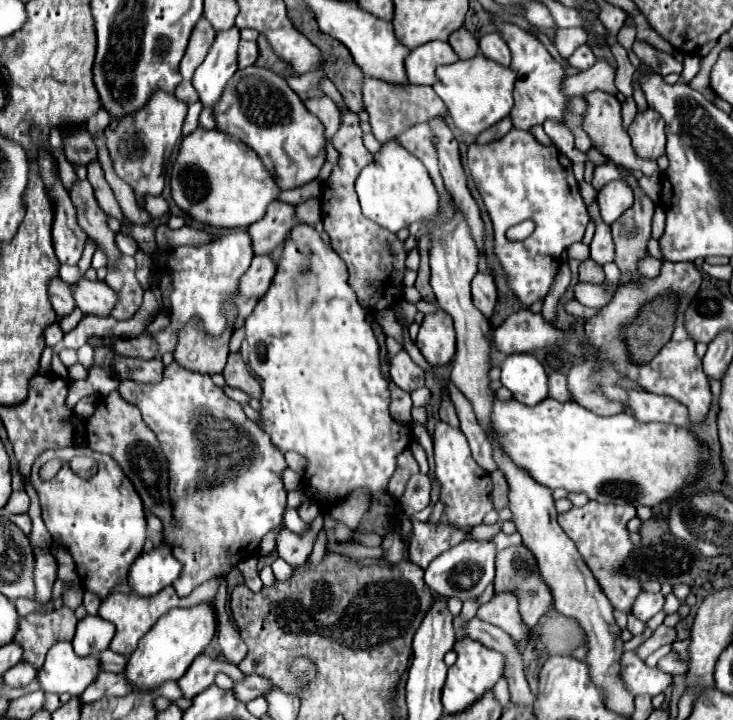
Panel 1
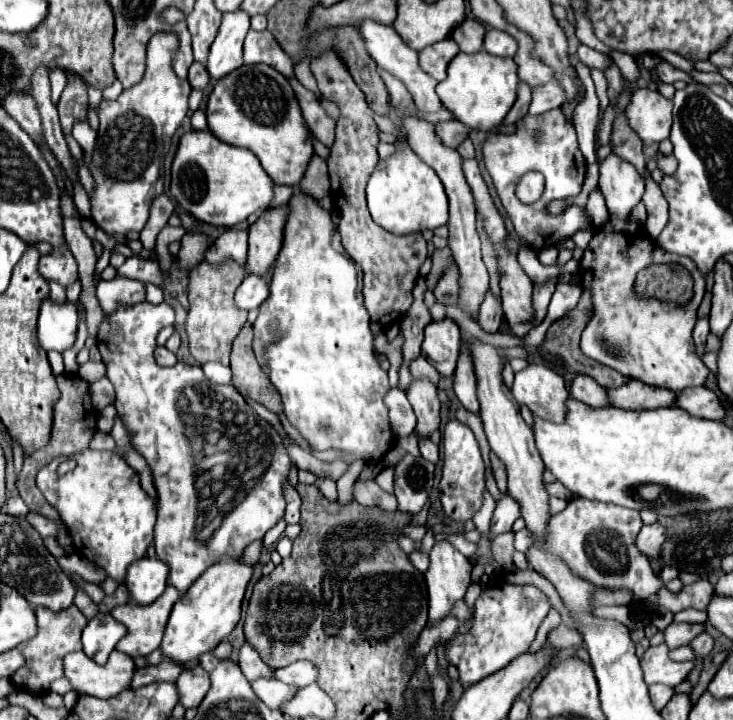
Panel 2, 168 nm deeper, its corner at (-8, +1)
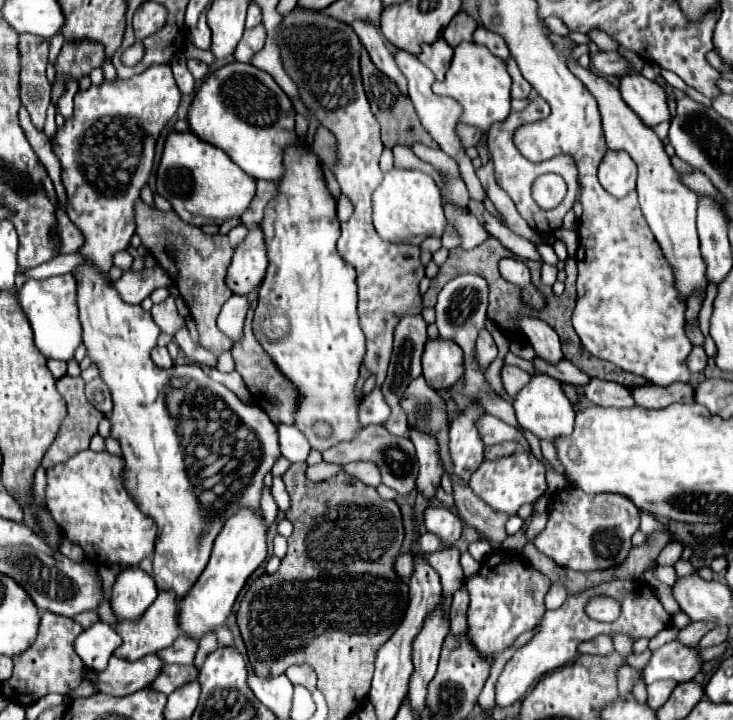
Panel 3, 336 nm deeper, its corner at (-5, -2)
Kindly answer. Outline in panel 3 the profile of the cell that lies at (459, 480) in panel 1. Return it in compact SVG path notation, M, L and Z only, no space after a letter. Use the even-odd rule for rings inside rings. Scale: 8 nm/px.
M469 405L457 419L453 419L449 429L449 453L453 461L453 471L461 481L469 481L469 477L483 463L483 441L477 433L475 419L483 411L477 405Z

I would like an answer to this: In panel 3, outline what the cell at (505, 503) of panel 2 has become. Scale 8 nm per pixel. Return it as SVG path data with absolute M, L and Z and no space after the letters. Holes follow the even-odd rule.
M517 453L505 459L497 461L483 461L481 467L473 473L469 487L477 497L481 497L493 511L505 513L505 515L517 515L519 507L525 503L537 501L541 495L545 495L545 467L533 453Z

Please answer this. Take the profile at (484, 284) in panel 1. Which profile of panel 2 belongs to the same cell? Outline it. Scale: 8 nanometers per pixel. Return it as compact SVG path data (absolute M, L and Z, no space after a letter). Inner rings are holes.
M492 292L486 294L486 300L482 302L480 306L480 312L478 312L478 326L484 330L484 332L498 332L498 326L500 326L500 318L502 318L502 304L492 296Z

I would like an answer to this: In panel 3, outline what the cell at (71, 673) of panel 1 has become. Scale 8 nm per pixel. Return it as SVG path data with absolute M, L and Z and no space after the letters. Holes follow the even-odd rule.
M111 655L107 669L103 669L101 673L93 669L83 669L83 677L93 683L95 691L113 697L123 697L145 689L149 681L157 677L161 665L163 663L157 655L147 655L135 663Z

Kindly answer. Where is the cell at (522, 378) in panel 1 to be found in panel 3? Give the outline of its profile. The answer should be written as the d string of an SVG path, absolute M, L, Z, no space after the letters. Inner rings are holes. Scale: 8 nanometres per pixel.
M533 375L531 381L515 395L513 401L517 421L525 431L531 431L539 439L553 439L559 435L569 435L573 433L573 419L575 419L575 409L571 401L567 399L561 381L549 377L549 375Z

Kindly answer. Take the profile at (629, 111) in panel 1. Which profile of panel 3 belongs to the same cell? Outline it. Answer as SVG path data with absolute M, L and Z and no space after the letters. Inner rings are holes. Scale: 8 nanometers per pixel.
M591 31L589 33L589 37L597 43L597 47L601 49L601 51L617 51L619 49L619 45L617 45L617 41L615 39L611 39L607 33L603 33L603 31Z

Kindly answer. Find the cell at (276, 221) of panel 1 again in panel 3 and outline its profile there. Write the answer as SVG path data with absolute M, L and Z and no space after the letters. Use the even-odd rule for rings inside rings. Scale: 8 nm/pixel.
M253 227L245 241L235 249L233 261L227 271L227 285L233 293L249 295L265 277L267 249L261 227Z

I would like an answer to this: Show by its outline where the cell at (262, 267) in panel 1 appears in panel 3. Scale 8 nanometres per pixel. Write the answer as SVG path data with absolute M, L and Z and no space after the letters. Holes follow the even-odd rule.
M231 295L231 299L223 305L217 325L231 341L237 341L237 337L241 337L241 329L243 329L247 311L249 311L247 295Z

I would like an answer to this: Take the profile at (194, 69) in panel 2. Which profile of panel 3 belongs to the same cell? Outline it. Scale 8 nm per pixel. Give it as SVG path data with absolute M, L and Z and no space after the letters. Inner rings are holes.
M187 61L187 67L189 67L191 75L195 77L195 81L205 79L207 73L209 73L209 67L207 67L203 61Z

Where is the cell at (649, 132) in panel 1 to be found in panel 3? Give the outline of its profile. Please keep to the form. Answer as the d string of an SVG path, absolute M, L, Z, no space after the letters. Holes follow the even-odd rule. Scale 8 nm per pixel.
M625 75L619 83L619 91L623 101L647 127L653 129L655 125L671 119L667 95L655 81L649 81L643 75Z

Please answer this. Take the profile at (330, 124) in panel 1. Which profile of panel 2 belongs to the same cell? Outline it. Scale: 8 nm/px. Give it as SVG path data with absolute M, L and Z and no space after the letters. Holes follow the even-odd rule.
M288 78L290 80L290 86L294 86L294 92L296 92L296 98L298 98L298 104L300 104L300 110L304 114L304 120L310 128L310 132L324 144L330 148L332 142L334 142L334 120L326 116L326 112L322 110L320 102L316 100L316 96L306 90L296 78Z

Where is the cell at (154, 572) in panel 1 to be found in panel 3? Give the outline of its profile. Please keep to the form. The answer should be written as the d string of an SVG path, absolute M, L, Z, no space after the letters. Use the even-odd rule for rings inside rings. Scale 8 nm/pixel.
M129 567L119 573L113 585L111 607L119 619L133 619L145 613L155 597L157 585L153 577L139 567Z

